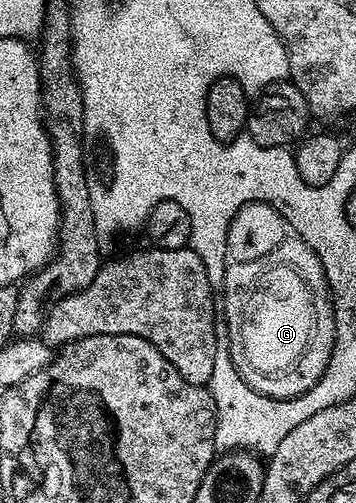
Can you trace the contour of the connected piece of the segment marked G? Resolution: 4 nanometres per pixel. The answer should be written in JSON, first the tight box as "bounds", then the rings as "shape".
{"bounds":[222,238,335,400],"shape":[[[285,238],[283,247],[271,256],[260,259],[238,259],[225,271],[222,290],[226,325],[229,328],[229,349],[237,373],[253,390],[272,398],[286,400],[306,393],[320,379],[335,341],[333,300],[329,293],[326,273],[319,257],[308,244],[300,245]]]}

